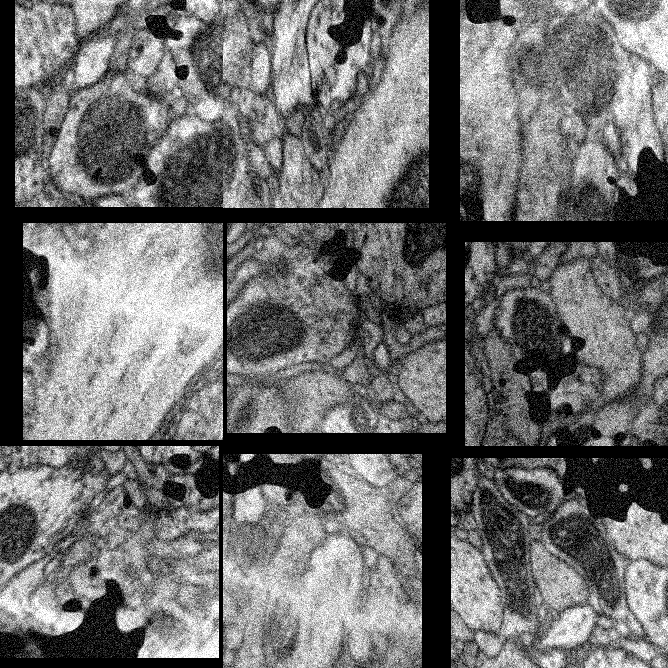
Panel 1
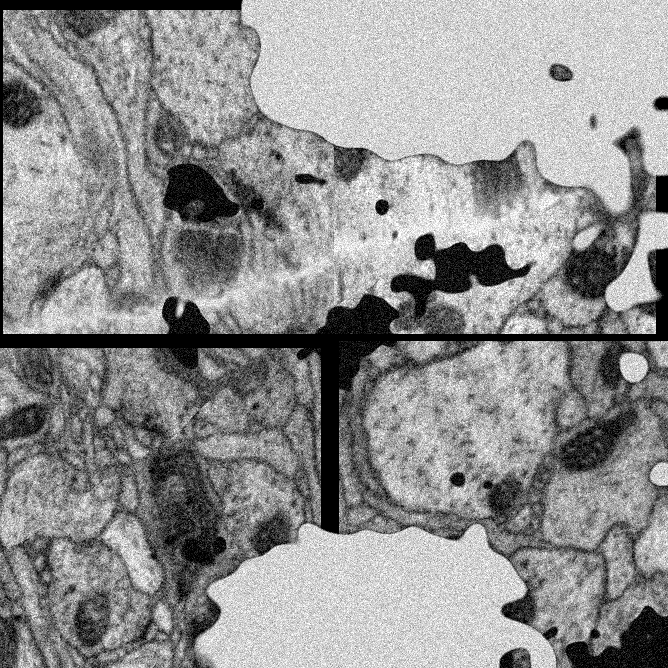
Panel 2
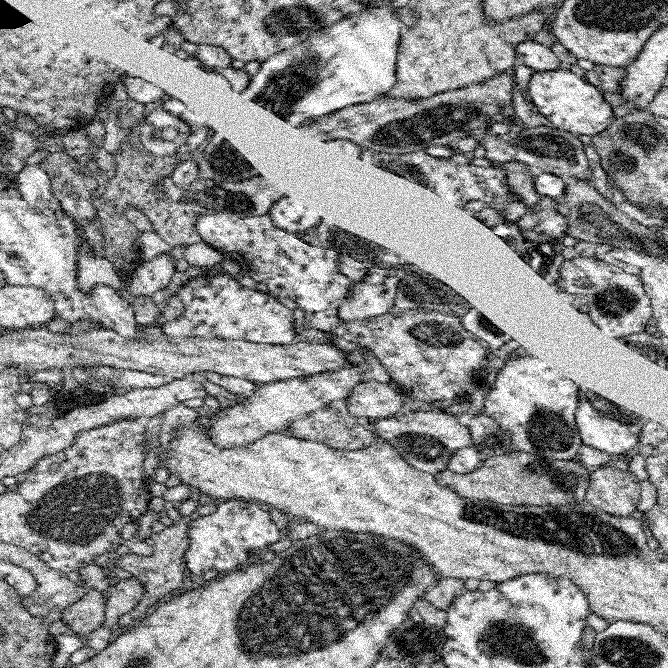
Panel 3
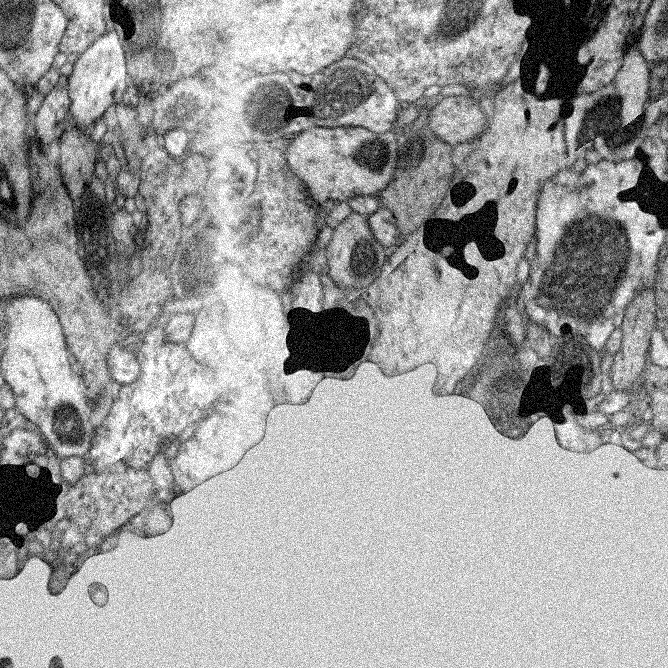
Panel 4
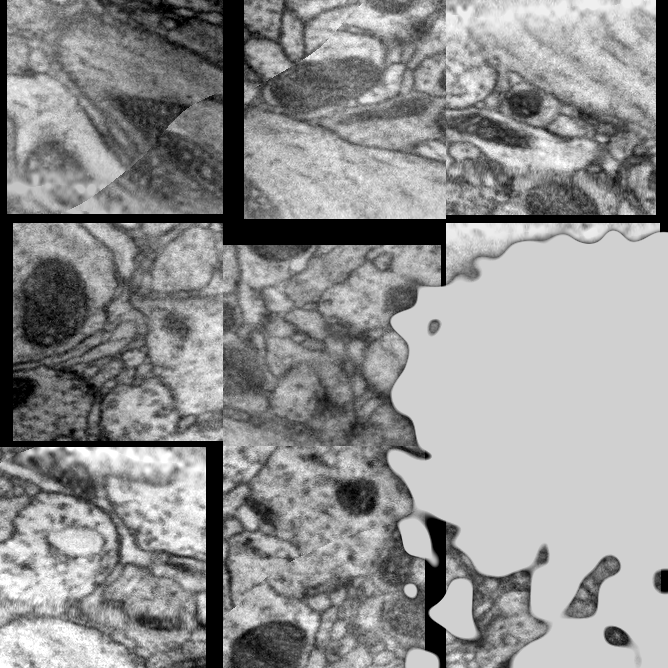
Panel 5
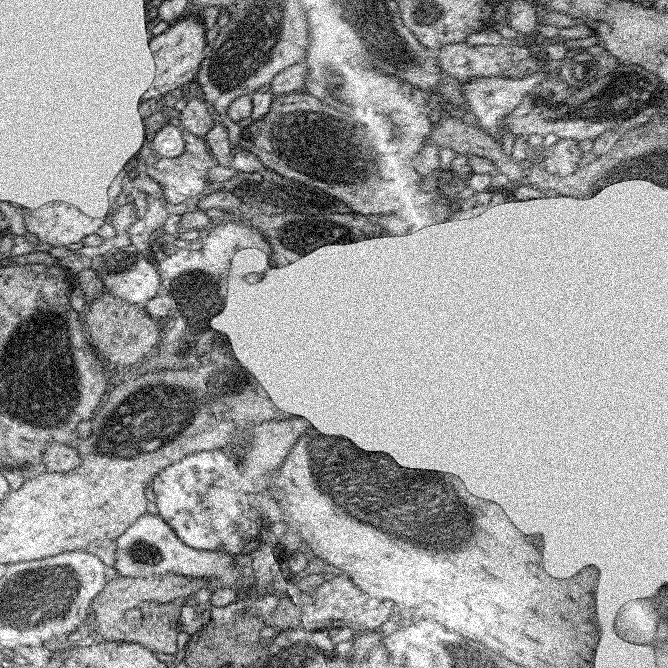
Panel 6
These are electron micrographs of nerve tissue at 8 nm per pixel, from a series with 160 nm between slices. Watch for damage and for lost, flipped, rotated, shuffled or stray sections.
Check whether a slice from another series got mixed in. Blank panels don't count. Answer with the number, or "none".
2

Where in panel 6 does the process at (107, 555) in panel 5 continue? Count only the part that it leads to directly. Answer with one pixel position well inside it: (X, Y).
(41, 602)

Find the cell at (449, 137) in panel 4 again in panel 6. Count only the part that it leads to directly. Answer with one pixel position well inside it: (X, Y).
(125, 333)

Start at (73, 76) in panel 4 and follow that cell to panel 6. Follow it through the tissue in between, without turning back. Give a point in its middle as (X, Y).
(169, 61)

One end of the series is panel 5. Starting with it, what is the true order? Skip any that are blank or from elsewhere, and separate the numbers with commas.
5, 1, 6, 3, 4

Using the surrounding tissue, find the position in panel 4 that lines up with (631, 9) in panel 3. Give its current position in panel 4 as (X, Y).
(18, 4)

